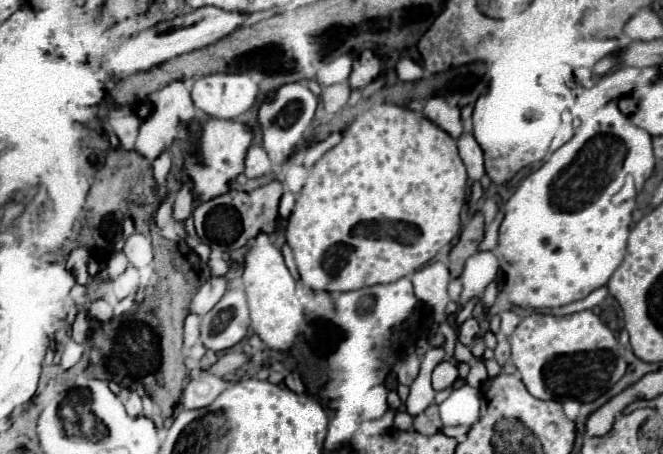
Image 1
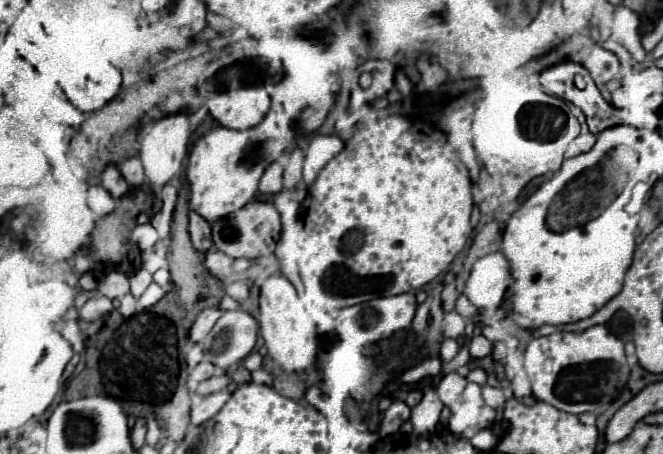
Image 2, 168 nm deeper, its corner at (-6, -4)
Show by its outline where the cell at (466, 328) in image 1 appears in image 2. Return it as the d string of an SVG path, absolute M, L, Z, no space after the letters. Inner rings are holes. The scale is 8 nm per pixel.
M475 336L469 344L469 354L471 358L485 358L491 354L491 342L485 336Z

